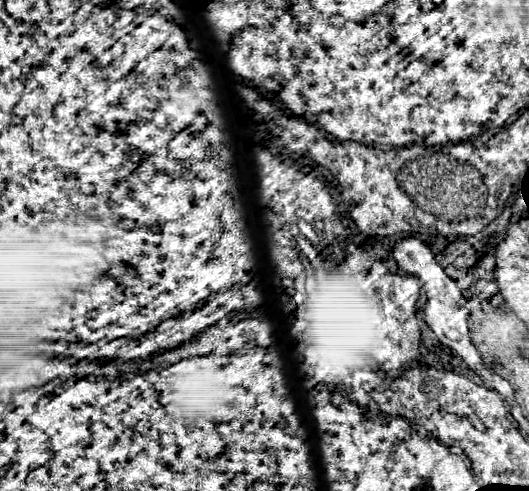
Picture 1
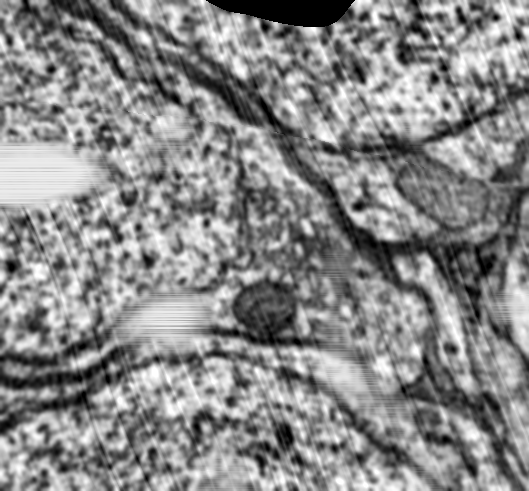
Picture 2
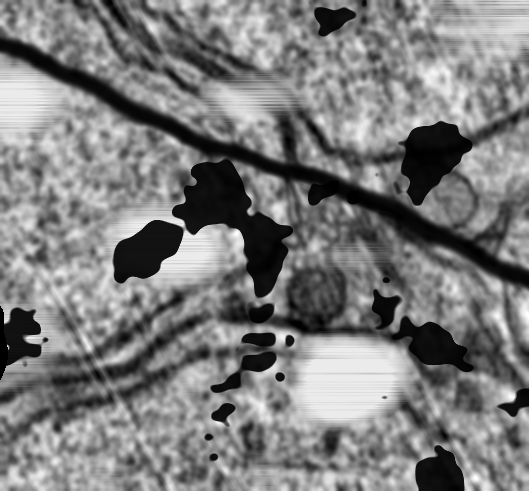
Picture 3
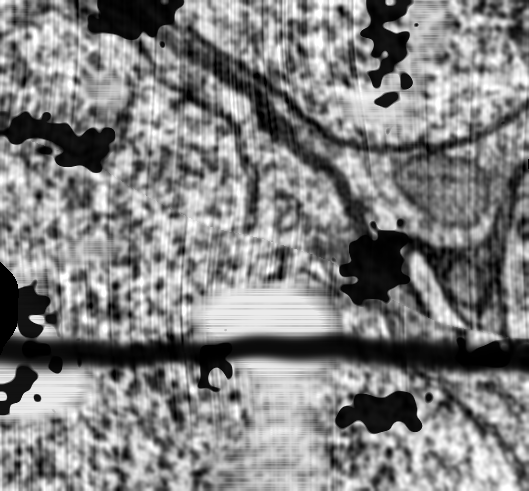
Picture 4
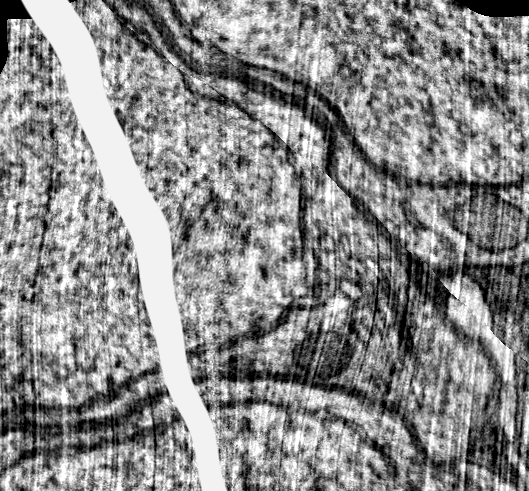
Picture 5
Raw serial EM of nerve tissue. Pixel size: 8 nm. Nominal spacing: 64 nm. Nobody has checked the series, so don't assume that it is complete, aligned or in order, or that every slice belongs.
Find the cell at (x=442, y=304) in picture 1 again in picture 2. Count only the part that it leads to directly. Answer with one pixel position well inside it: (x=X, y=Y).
(x=420, y=270)

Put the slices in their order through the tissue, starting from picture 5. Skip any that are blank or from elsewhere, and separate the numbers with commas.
5, 3, 2, 1, 4

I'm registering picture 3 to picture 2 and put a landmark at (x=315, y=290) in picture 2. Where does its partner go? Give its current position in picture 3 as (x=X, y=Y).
(x=364, y=275)

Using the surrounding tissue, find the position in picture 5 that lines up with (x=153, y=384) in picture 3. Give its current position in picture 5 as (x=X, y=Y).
(x=145, y=437)

